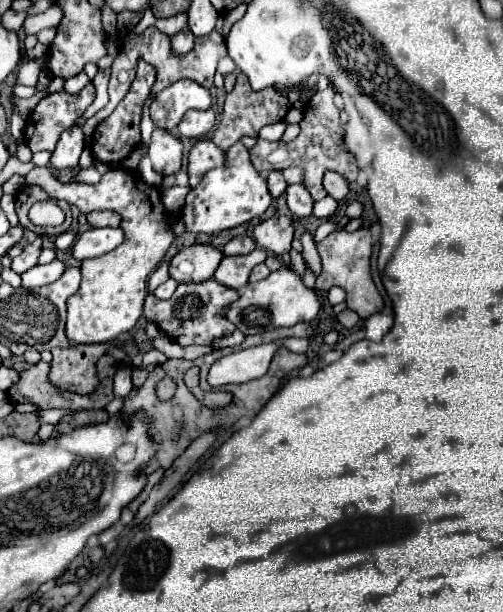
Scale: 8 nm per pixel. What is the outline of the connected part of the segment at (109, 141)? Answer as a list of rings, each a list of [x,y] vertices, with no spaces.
[[[145,61],[139,63],[137,69],[137,77],[129,89],[129,93],[125,95],[125,99],[117,105],[117,109],[103,121],[97,125],[95,133],[93,133],[93,141],[91,141],[91,151],[95,155],[95,159],[107,163],[107,165],[117,165],[121,159],[125,159],[141,141],[139,135],[139,121],[141,121],[141,109],[147,101],[149,89],[155,83],[155,69],[151,65],[147,65]]]

